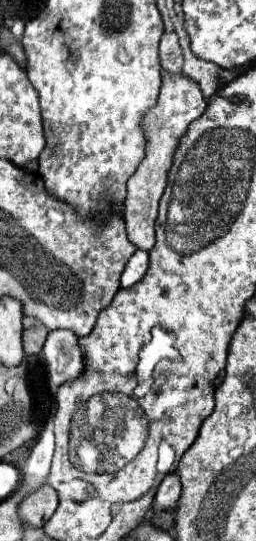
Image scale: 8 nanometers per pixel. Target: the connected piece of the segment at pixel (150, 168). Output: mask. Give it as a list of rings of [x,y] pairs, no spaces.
[[[164,75],[162,77],[162,89],[158,95],[156,107],[152,107],[146,115],[144,129],[148,137],[146,145],[146,159],[140,163],[138,171],[128,181],[128,197],[124,203],[124,223],[126,223],[126,235],[130,243],[138,249],[150,251],[154,247],[154,221],[158,215],[158,201],[166,187],[166,175],[172,165],[172,157],[176,151],[176,145],[180,137],[186,133],[188,125],[198,119],[206,109],[206,99],[202,97],[198,85],[184,77],[184,75]]]

